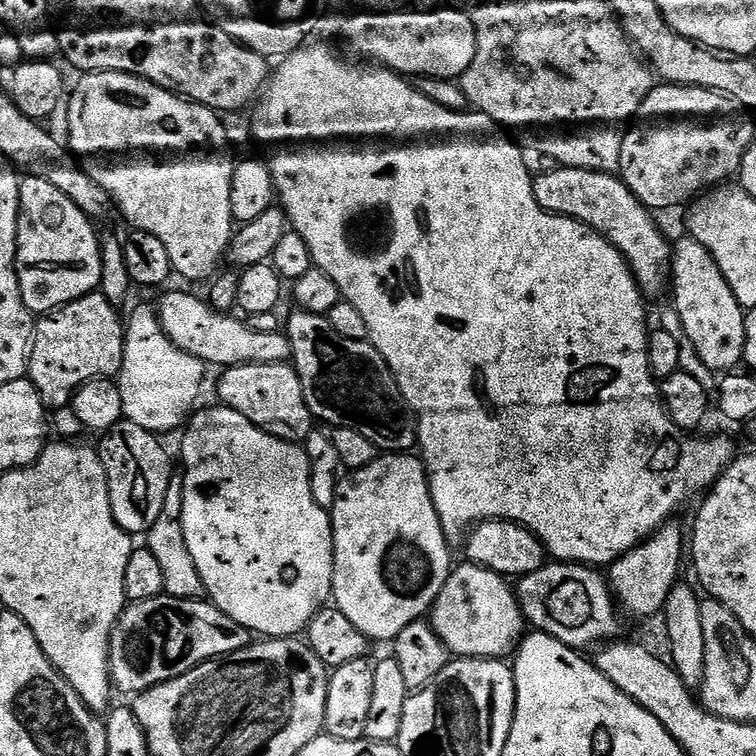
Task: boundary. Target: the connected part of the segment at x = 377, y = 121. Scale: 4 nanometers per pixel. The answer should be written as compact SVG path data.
M301 47L292 55L283 57L277 63L280 64L277 68L275 65L263 92L255 101L256 113L252 116L252 132L260 144L280 144L273 150L272 157L267 157L266 160L272 175L272 186L275 195L278 197L279 207L284 209L284 215L288 217L291 231L297 232L302 238L302 242L308 247L313 265L320 268L322 274L326 274L334 282L334 286L338 286L343 303L354 306L354 310L358 310L358 314L362 314L362 319L366 321L368 340L382 354L382 358L388 364L388 369L392 372L392 377L396 379L396 384L400 387L404 401L415 415L418 448L419 451L424 451L422 459L425 468L428 469L428 485L432 491L432 501L445 536L448 537L449 541L456 542L460 535L461 539L469 529L479 524L481 520L509 520L512 524L520 524L523 528L531 530L544 544L545 553L553 561L565 564L587 564L589 566L604 564L603 566L610 566L619 556L625 556L631 548L636 547L643 540L647 540L649 536L653 536L663 524L669 523L673 519L672 512L678 511L695 492L707 493L734 459L732 444L726 437L712 436L709 440L692 440L696 438L686 438L685 433L680 431L680 427L669 418L668 412L664 408L664 400L660 397L660 385L656 377L652 375L648 365L650 325L648 325L648 316L644 313L646 297L641 292L640 287L637 286L630 266L624 260L624 255L606 237L600 236L590 226L586 226L569 216L556 216L552 212L547 212L536 201L532 189L534 177L532 173L526 170L526 162L522 162L521 145L515 139L505 135L485 112L448 109L412 88L405 77L389 72L387 68L379 66L351 68L350 65L343 64L328 48L308 47Z

